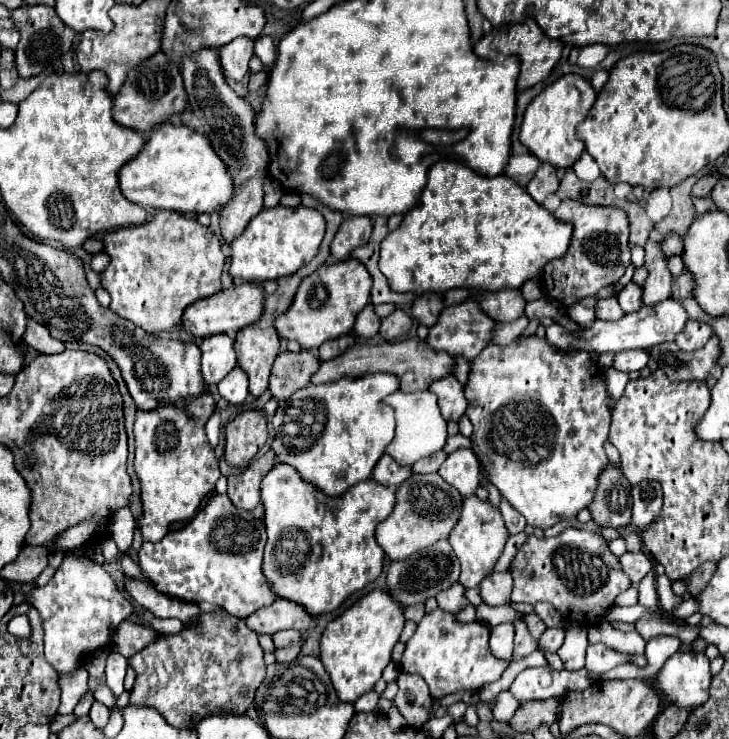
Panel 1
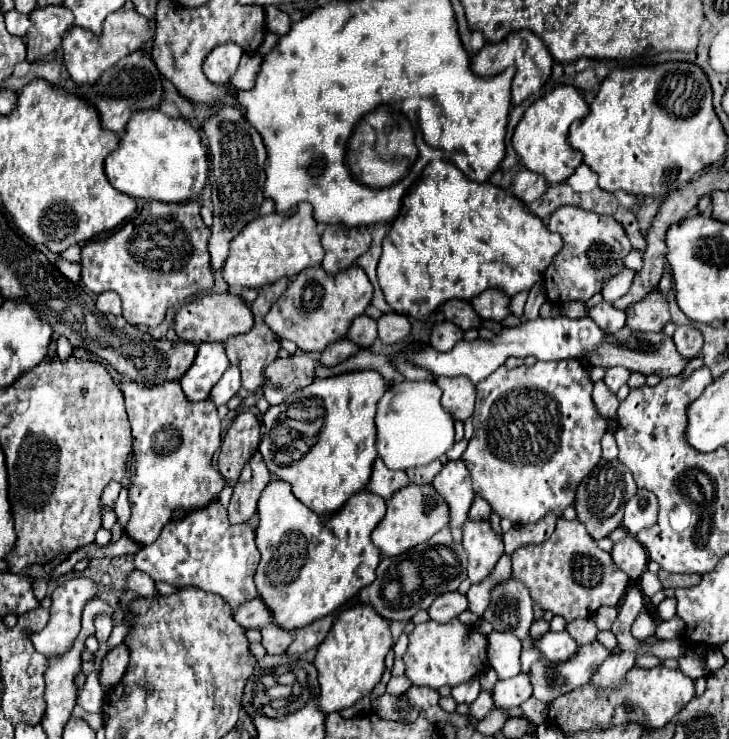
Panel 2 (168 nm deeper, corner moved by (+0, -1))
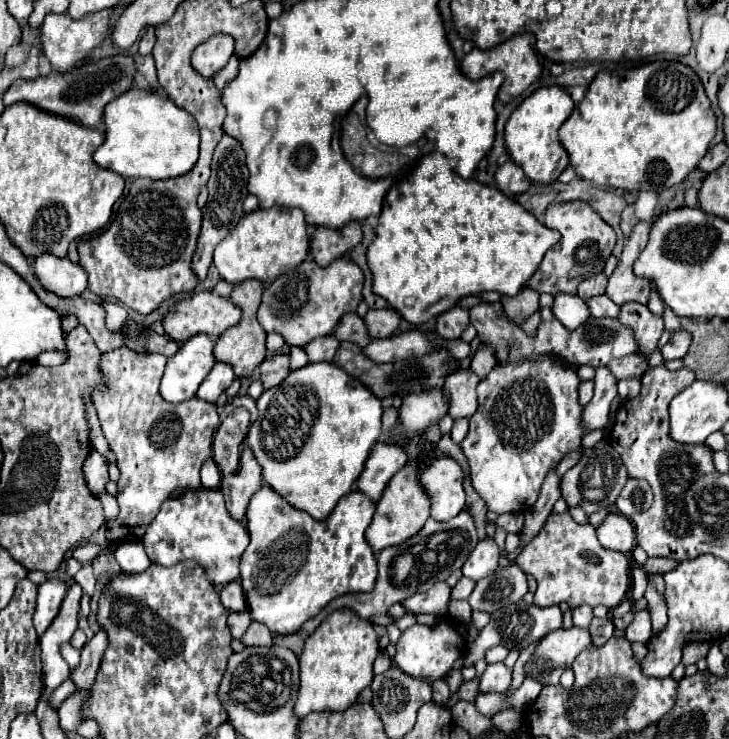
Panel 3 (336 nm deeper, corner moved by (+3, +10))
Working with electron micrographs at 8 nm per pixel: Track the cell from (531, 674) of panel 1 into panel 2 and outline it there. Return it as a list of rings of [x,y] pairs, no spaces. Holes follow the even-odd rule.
[[[517,674],[507,680],[497,680],[495,688],[491,690],[495,706],[501,708],[517,708],[533,694],[529,674]]]

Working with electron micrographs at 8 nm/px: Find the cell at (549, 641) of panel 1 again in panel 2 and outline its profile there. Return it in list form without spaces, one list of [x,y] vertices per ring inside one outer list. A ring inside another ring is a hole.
[[[585,618],[585,620],[573,620],[567,624],[567,632],[575,638],[577,644],[589,644],[595,640],[597,636],[597,626],[591,618]]]

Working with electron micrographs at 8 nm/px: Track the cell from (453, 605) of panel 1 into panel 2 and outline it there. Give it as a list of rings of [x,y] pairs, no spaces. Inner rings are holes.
[[[447,592],[429,606],[427,614],[435,622],[449,622],[451,618],[457,618],[463,610],[467,610],[467,598],[459,592]]]

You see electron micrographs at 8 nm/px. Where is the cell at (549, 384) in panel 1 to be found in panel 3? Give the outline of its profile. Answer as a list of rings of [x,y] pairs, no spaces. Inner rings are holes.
[[[526,357],[516,363],[496,365],[488,377],[478,383],[478,409],[470,417],[470,431],[460,449],[468,457],[472,471],[472,485],[496,513],[524,513],[528,511],[544,483],[544,477],[570,453],[582,449],[586,429],[582,425],[584,407],[578,403],[580,377],[574,367],[554,361],[552,357]]]

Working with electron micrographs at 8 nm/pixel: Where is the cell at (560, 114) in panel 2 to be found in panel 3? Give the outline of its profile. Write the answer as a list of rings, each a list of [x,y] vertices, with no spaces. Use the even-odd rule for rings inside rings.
[[[550,85],[536,89],[510,115],[506,123],[506,147],[512,161],[520,165],[532,181],[552,183],[568,167],[570,159],[562,143],[558,141],[558,129],[566,121],[566,117],[574,111],[574,107],[576,105],[564,87]]]

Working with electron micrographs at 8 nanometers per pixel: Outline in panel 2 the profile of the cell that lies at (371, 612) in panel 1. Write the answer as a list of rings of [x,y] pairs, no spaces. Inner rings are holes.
[[[357,604],[341,612],[315,654],[315,668],[319,670],[319,704],[325,714],[339,712],[353,706],[363,696],[371,694],[385,670],[385,656],[393,646],[387,620],[379,620],[367,604]]]

